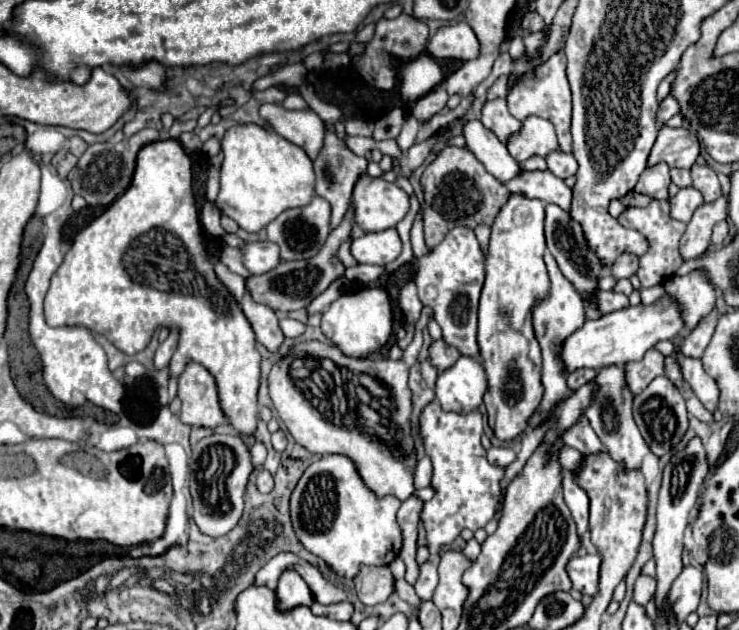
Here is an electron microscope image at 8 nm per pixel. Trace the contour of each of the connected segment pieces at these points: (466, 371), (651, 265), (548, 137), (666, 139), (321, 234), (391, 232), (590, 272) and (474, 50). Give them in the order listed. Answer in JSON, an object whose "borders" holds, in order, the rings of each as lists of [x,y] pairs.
{"borders":[[[[460,355],[460,359],[438,375],[436,399],[444,411],[468,413],[478,409],[486,391],[486,375],[480,359]]],[[[652,201],[648,207],[628,207],[620,217],[618,223],[622,223],[628,229],[636,229],[640,231],[646,241],[648,241],[648,251],[646,255],[638,257],[638,279],[642,283],[642,287],[654,287],[664,283],[682,263],[682,255],[680,255],[680,237],[686,231],[686,225],[682,221],[676,221],[670,217],[670,205],[668,201]]],[[[542,117],[524,119],[522,131],[518,131],[518,135],[510,135],[506,149],[518,163],[526,161],[532,155],[546,157],[550,151],[558,149],[558,141],[556,141],[552,123]]],[[[660,125],[658,139],[650,151],[648,167],[658,163],[666,163],[668,167],[690,169],[700,153],[700,141],[688,129],[672,129],[668,125]]],[[[314,195],[312,203],[300,209],[286,209],[278,219],[268,223],[266,235],[268,241],[276,243],[280,247],[280,259],[282,261],[294,261],[294,259],[310,259],[318,253],[318,249],[324,245],[326,237],[330,233],[330,203],[326,199]]],[[[386,229],[378,233],[364,233],[358,239],[352,239],[350,253],[358,263],[366,265],[386,265],[392,263],[402,251],[400,237],[396,229]]],[[[552,203],[546,205],[546,243],[548,243],[548,251],[558,261],[562,275],[580,293],[584,307],[586,307],[586,319],[600,319],[602,311],[592,301],[592,297],[598,293],[598,279],[602,275],[604,265],[598,263],[598,257],[594,255],[594,251],[590,251],[590,247],[586,247],[586,237],[582,235],[582,225],[574,223],[574,219],[570,219],[568,211],[562,211],[562,207],[552,205]]],[[[464,21],[440,27],[426,43],[426,51],[436,59],[472,61],[480,53],[480,43],[472,27]]]]}

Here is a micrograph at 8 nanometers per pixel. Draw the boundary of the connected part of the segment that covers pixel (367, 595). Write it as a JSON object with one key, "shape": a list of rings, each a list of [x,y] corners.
{"shape":[[[362,567],[354,577],[354,589],[364,605],[376,605],[394,591],[394,577],[388,567]]]}

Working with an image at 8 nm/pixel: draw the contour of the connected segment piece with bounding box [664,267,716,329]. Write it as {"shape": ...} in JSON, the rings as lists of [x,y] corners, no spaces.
{"shape":[[[702,267],[684,277],[670,277],[664,283],[664,289],[682,305],[682,317],[688,329],[696,327],[698,321],[712,311],[716,301],[716,289],[710,283],[708,271]]]}

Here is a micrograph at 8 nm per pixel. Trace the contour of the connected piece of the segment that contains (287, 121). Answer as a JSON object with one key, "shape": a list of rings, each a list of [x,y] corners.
{"shape":[[[264,103],[258,113],[278,135],[302,147],[310,159],[316,159],[324,143],[324,121],[310,107],[302,111],[288,111],[282,105]]]}

